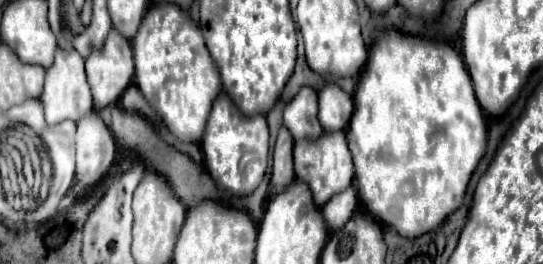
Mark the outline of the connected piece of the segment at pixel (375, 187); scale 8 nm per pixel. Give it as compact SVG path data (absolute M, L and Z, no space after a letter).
M396 30L380 34L354 94L354 114L346 128L346 140L354 160L358 196L374 218L396 228L404 238L422 236L444 224L464 204L470 176L486 152L482 108L458 52L450 44L428 42Z

